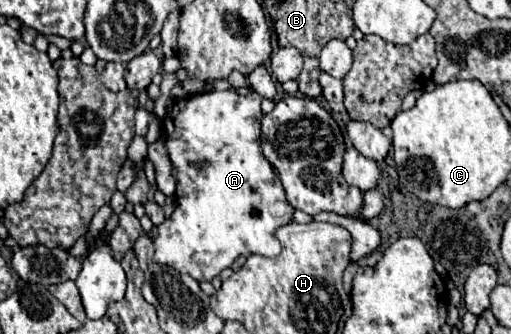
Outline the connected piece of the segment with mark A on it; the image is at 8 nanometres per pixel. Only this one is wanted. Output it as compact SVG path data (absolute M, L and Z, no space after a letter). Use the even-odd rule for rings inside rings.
M210 91L210 93L200 93L200 95L190 95L190 97L184 97L184 99L178 99L178 103L172 105L170 109L170 123L172 123L172 129L166 125L168 129L168 137L164 141L164 147L166 147L166 153L174 165L174 171L172 175L176 177L176 185L178 185L178 205L172 213L172 217L168 217L164 223L156 227L156 241L154 241L154 247L156 247L156 253L154 253L154 261L162 263L162 265L168 265L168 267L174 267L176 271L180 273L188 273L190 277L194 277L196 281L210 281L212 277L216 277L222 269L230 267L238 255L252 255L252 253L260 253L264 257L274 257L280 253L280 243L272 237L272 233L290 223L290 217L294 213L294 209L286 203L286 193L284 193L284 187L280 185L280 179L274 175L274 169L272 165L268 165L268 161L264 161L264 155L262 155L262 149L260 149L260 121L262 121L262 111L260 111L260 101L262 97L258 93L250 93L250 95L238 95L236 91Z

